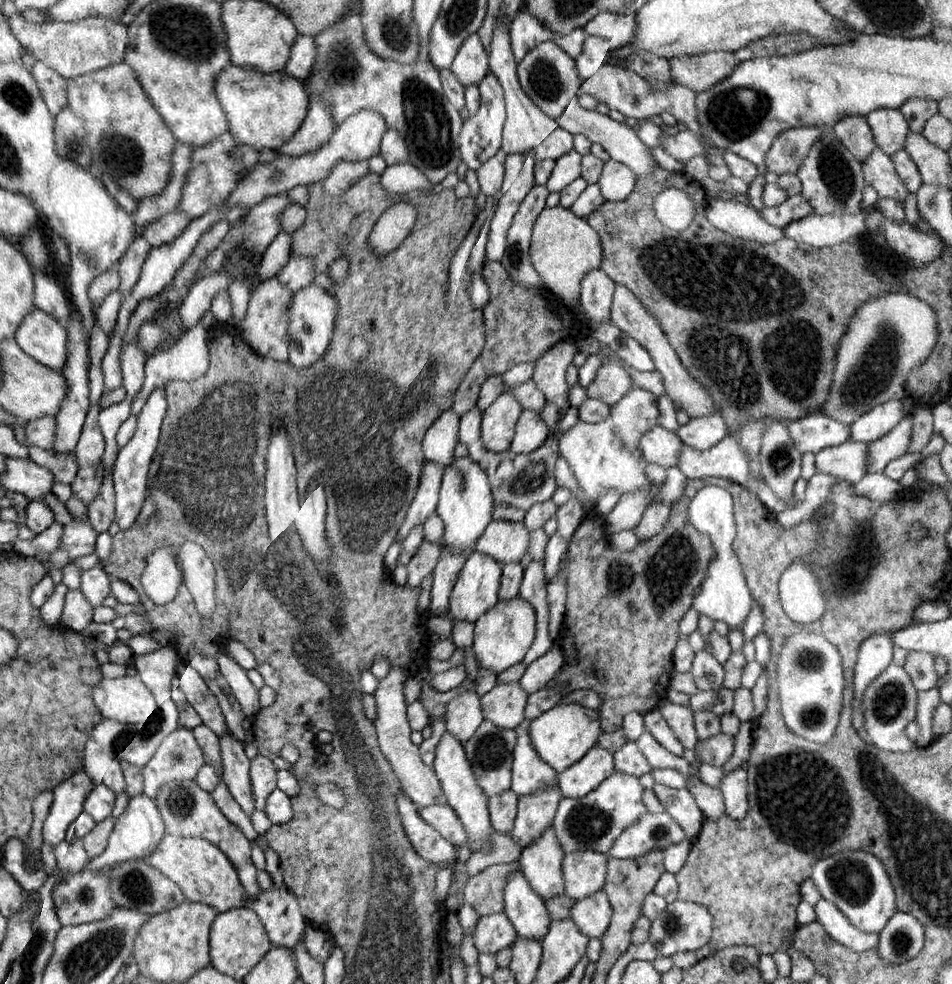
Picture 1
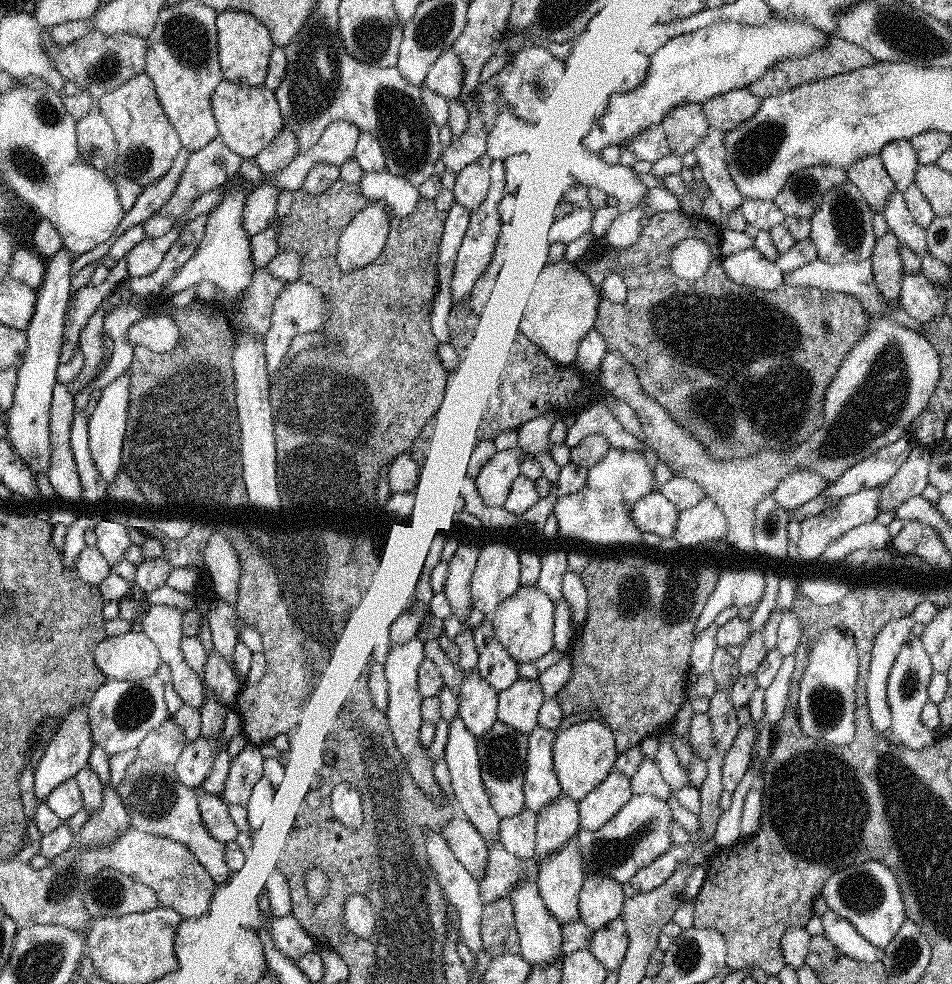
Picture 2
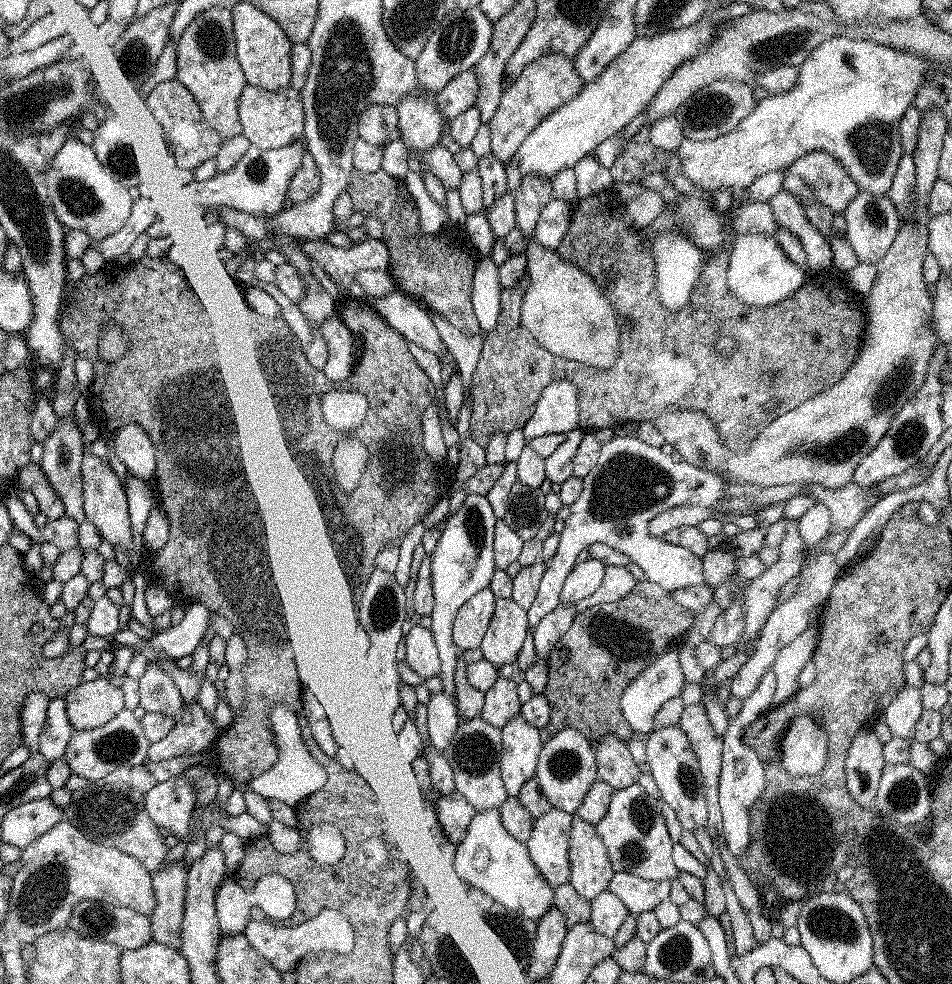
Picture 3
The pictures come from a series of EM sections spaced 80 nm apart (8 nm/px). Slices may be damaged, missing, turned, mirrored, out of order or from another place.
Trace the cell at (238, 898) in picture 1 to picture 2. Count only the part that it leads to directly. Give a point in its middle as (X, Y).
(55, 896)

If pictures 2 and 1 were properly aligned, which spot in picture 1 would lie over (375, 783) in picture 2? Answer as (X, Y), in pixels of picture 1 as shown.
(360, 781)

